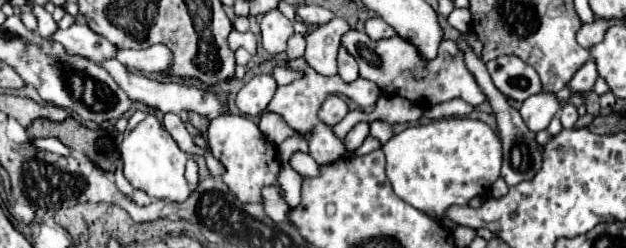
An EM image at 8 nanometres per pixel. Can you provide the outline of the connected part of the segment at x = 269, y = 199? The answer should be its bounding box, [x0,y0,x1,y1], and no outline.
[262,187,290,221]

